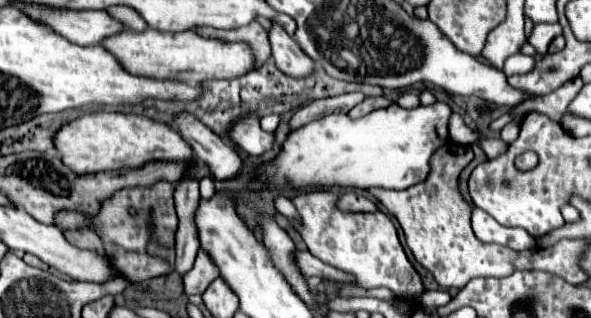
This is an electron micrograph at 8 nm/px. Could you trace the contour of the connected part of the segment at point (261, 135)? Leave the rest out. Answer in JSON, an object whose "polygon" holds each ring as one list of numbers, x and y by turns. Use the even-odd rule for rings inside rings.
{"polygon":[[253,115,237,121,231,127,231,141,241,147,243,151,247,151,249,155,263,155,265,151,269,151,275,143,275,135,267,135,261,127,259,127,259,119,255,119]]}

